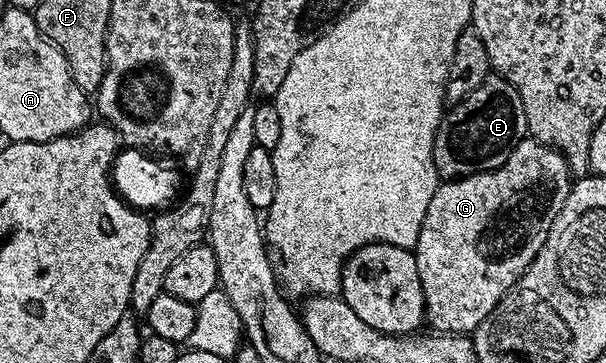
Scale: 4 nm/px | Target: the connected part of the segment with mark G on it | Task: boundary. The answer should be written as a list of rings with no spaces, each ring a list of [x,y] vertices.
[[[531,138],[522,141],[501,168],[437,183],[434,198],[430,198],[430,206],[426,206],[426,218],[422,218],[422,230],[414,249],[424,295],[424,314],[437,333],[476,331],[494,306],[519,282],[538,250],[542,250],[542,242],[546,242],[550,226],[554,218],[558,218],[573,183],[564,155]]]

